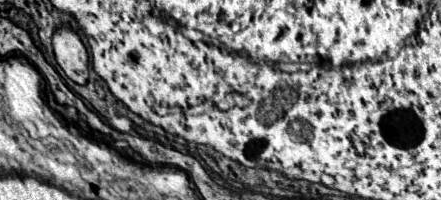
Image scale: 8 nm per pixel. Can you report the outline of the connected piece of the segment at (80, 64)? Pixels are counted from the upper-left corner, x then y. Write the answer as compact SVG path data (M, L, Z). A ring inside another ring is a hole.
M60 29L54 33L52 47L54 47L56 63L64 71L64 75L78 85L86 85L88 53L86 53L86 47L82 45L80 37L70 29Z

